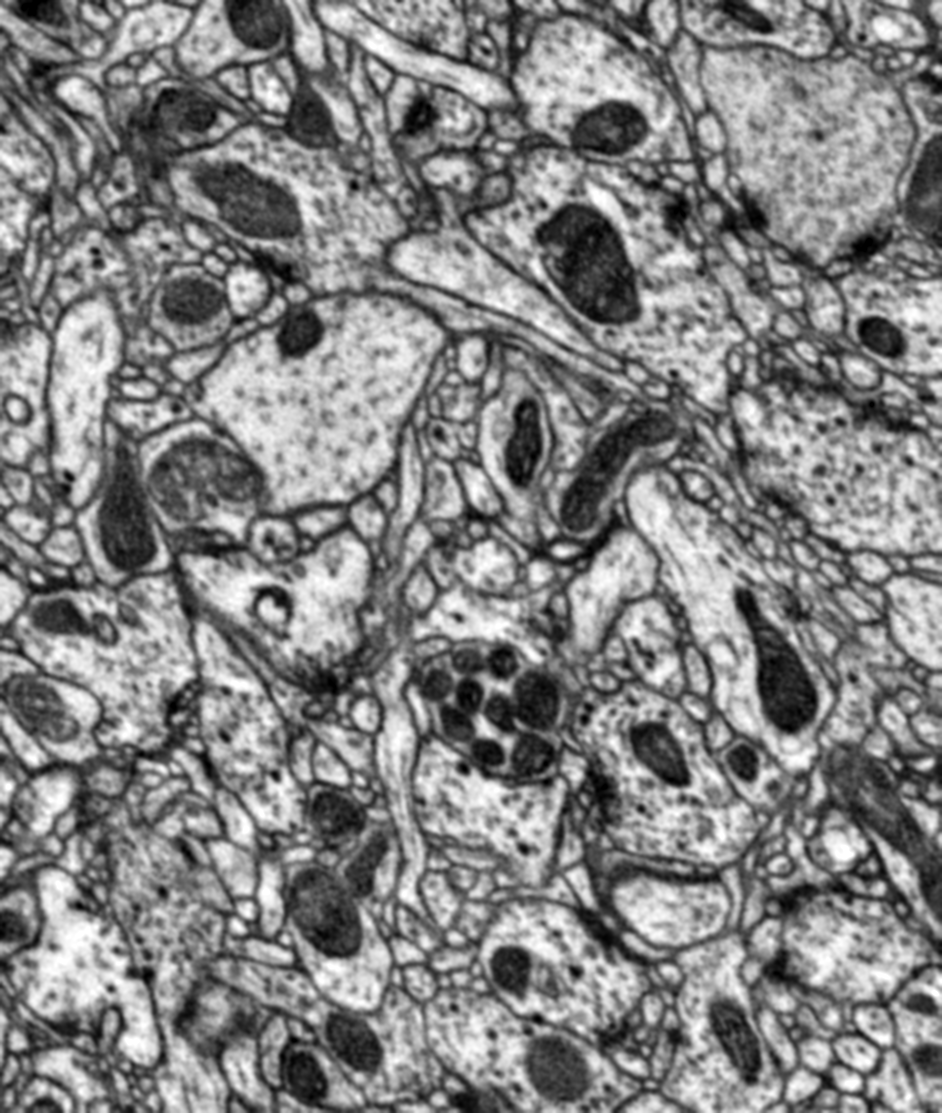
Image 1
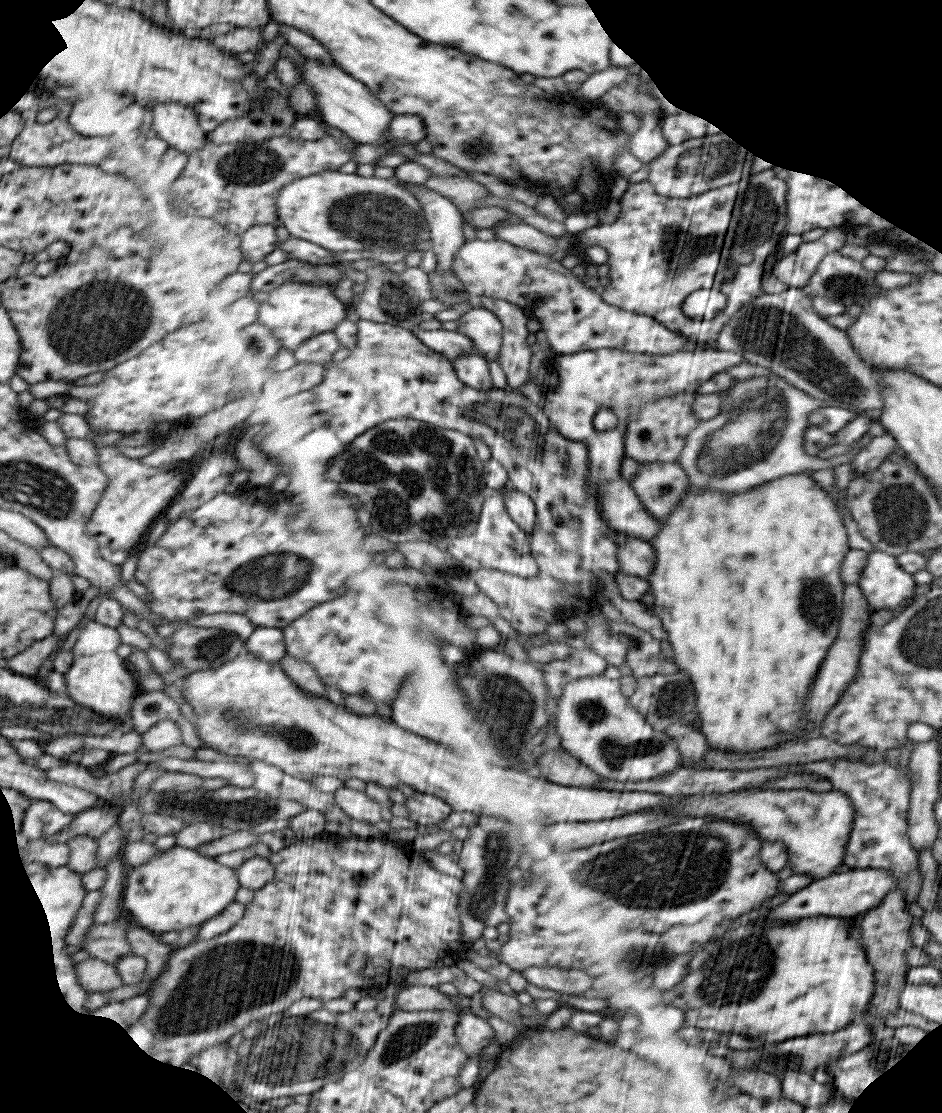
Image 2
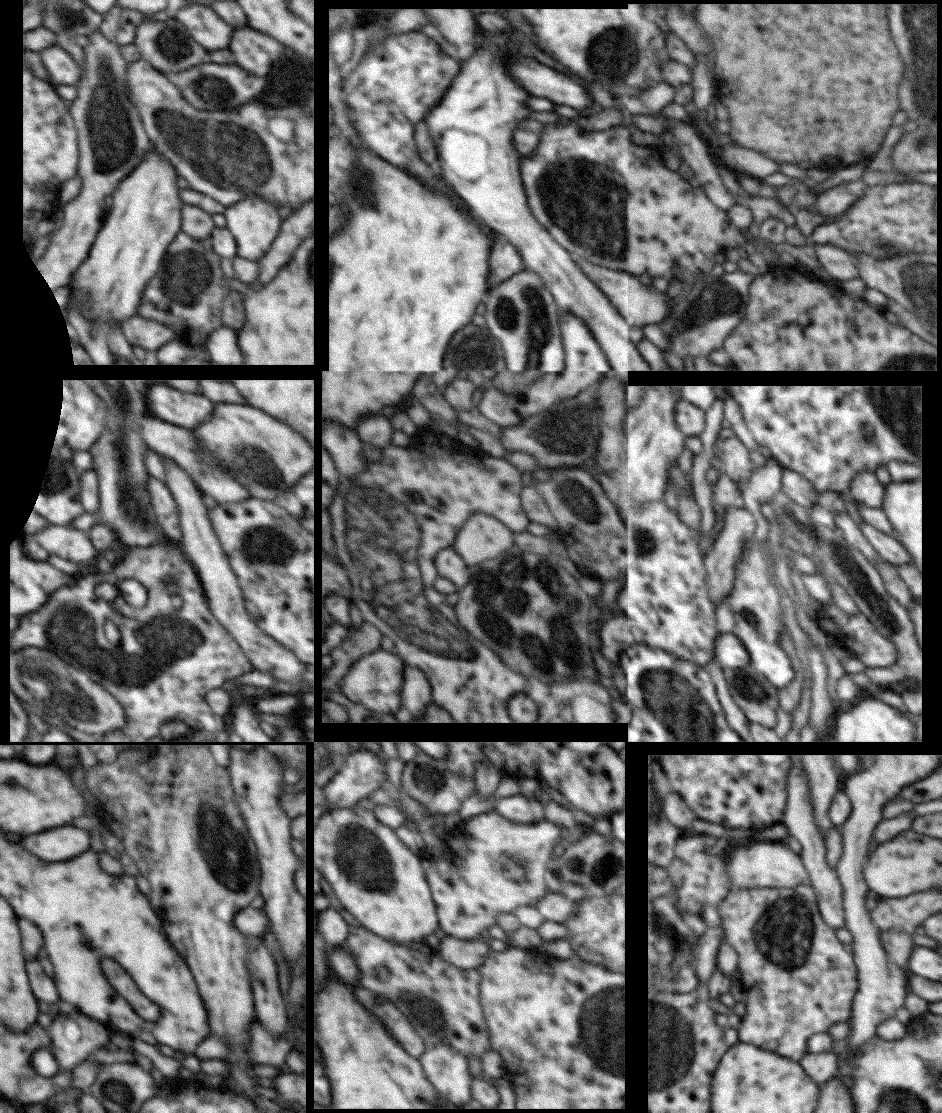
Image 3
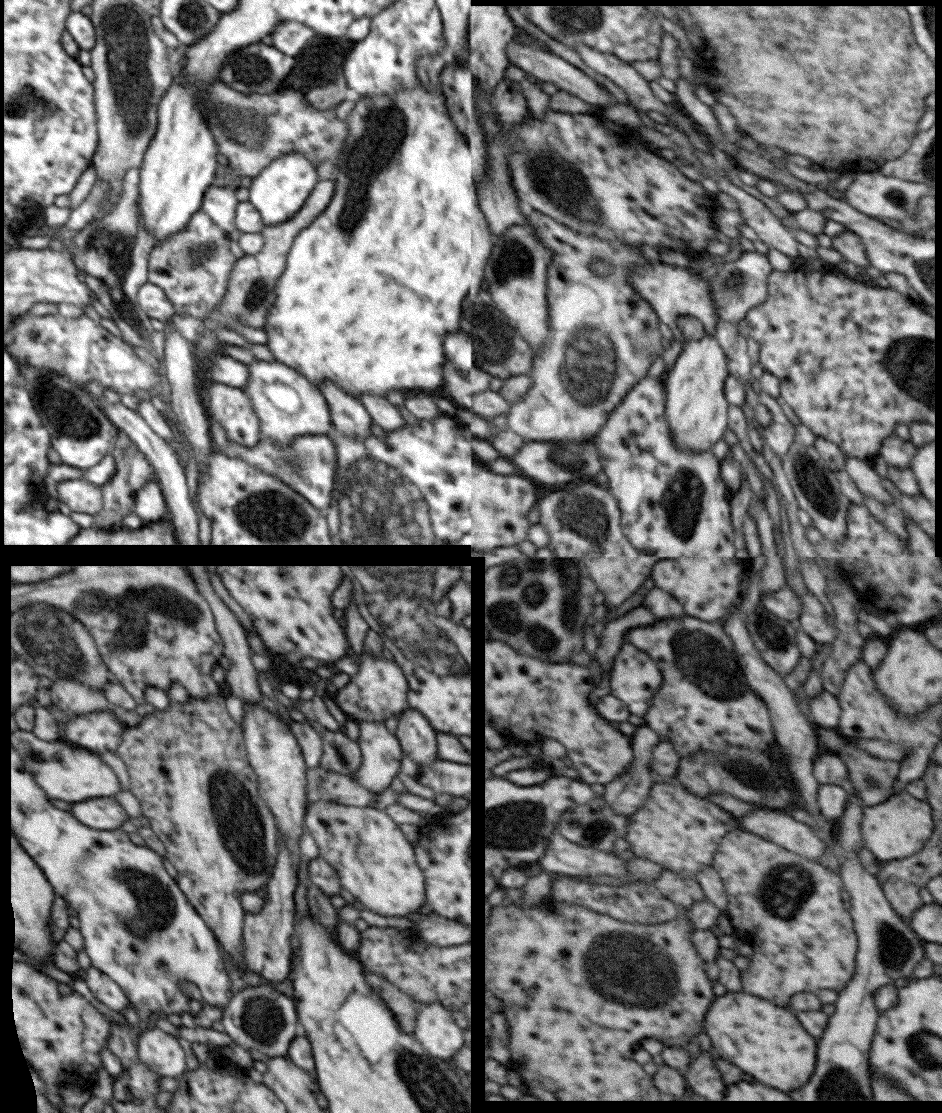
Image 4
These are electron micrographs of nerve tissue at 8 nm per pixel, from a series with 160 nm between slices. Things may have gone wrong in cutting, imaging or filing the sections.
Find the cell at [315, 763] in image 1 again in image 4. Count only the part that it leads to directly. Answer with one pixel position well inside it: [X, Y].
[379, 691]

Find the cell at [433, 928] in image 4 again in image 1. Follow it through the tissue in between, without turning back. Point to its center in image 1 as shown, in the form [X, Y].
[419, 981]

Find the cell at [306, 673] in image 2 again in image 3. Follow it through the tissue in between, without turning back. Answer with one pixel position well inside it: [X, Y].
[719, 563]

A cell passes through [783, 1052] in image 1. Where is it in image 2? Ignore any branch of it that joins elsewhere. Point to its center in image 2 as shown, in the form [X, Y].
[21, 528]

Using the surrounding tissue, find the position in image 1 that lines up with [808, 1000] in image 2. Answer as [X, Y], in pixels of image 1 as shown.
[601, 51]

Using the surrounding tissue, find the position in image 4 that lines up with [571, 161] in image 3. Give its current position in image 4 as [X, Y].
[533, 130]

